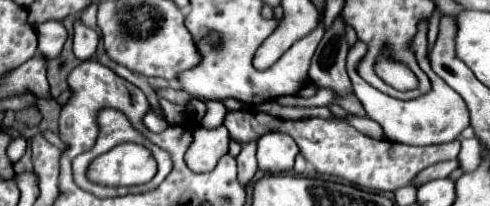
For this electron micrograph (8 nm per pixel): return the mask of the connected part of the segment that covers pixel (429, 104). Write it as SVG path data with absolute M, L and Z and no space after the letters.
M422 22L422 26L418 28L418 34L414 36L412 40L412 46L416 50L416 56L418 56L418 64L420 68L426 72L426 76L430 78L432 82L432 90L416 100L396 100L396 98L390 98L386 94L382 94L380 90L376 90L374 86L370 86L368 82L358 75L356 67L358 62L366 55L368 50L365 43L357 40L355 44L350 46L350 54L346 58L346 70L350 74L350 80L352 80L352 88L354 88L354 94L358 96L358 100L362 102L368 118L376 120L386 138L392 140L392 142L402 142L402 144L412 144L412 146L430 146L430 144L444 144L444 142L450 142L450 140L456 140L458 134L468 126L470 118L468 118L468 106L466 102L462 100L462 96L452 90L440 76L434 74L434 70L430 68L430 62L428 62L428 22Z

